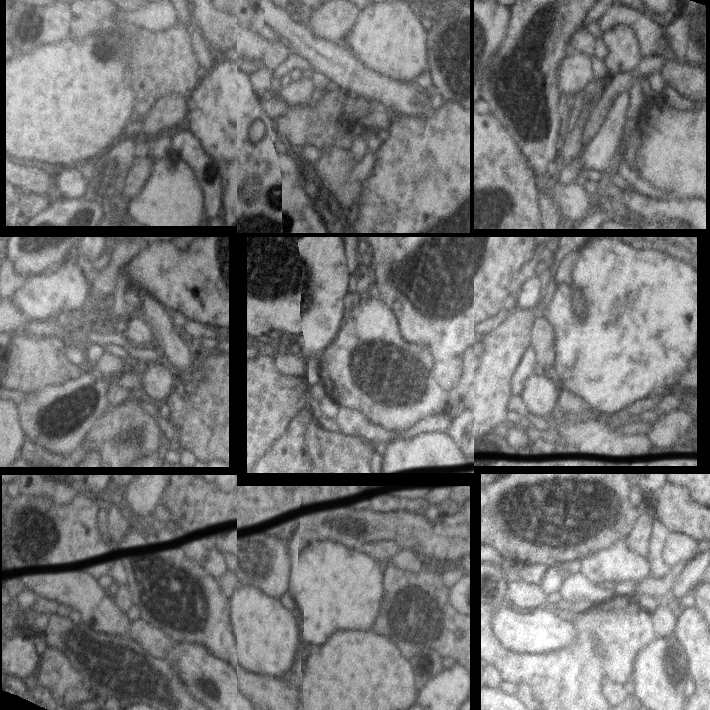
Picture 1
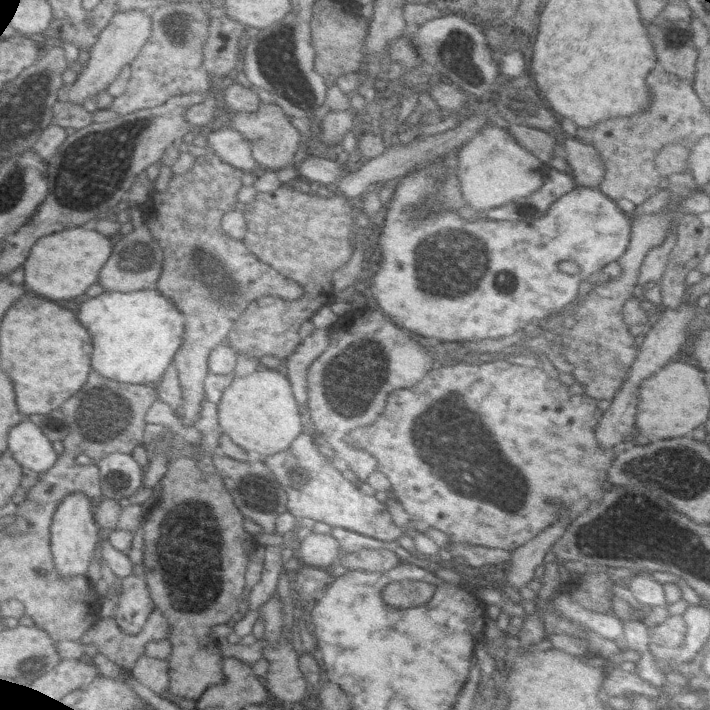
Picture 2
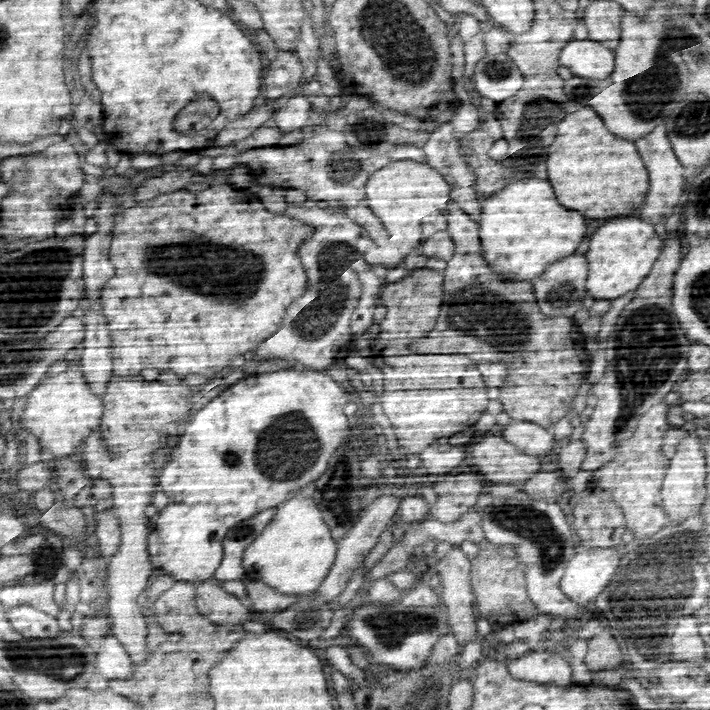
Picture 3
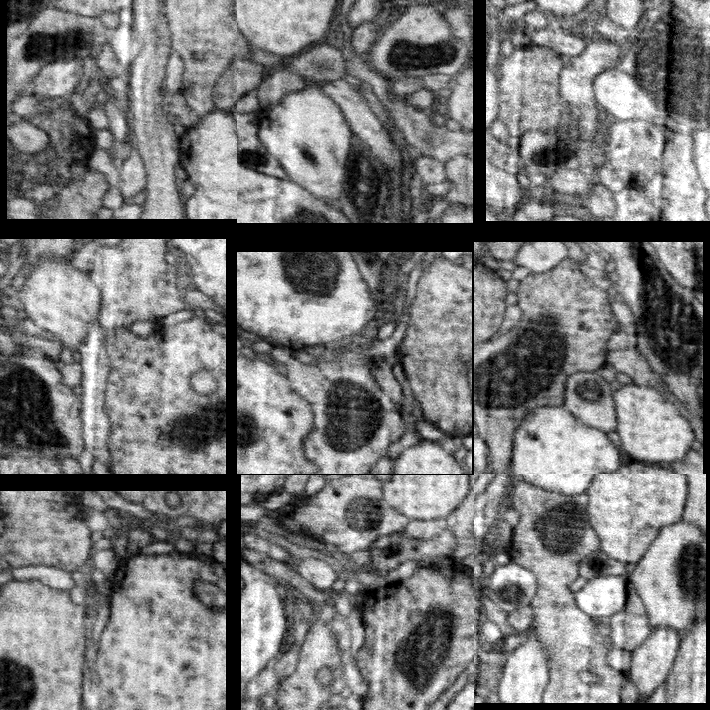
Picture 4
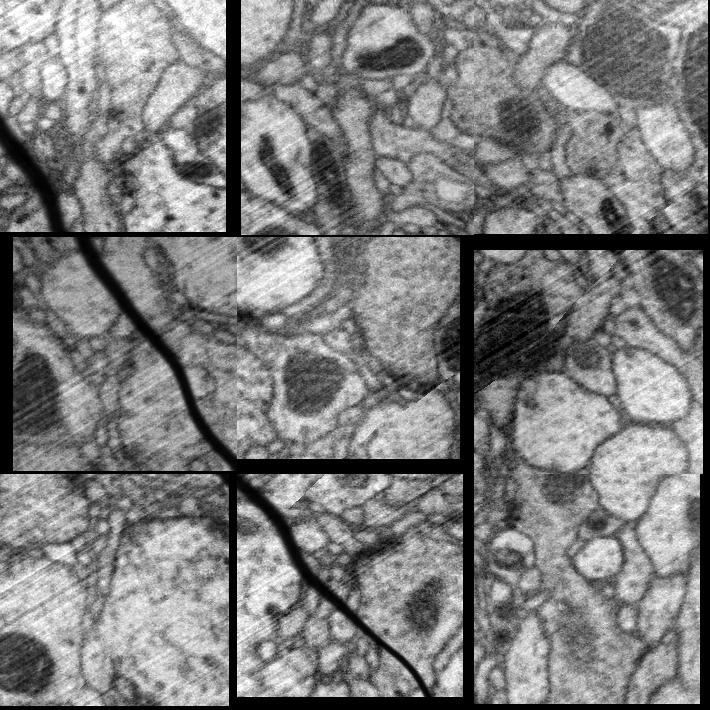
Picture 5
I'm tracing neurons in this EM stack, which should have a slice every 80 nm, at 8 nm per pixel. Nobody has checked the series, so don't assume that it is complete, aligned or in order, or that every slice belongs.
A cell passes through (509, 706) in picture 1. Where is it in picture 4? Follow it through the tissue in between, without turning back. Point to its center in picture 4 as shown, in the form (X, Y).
(629, 630)

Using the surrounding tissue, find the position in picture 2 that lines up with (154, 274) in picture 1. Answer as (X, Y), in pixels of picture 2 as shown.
(428, 164)

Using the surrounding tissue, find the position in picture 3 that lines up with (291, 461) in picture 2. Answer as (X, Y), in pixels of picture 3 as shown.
(357, 177)

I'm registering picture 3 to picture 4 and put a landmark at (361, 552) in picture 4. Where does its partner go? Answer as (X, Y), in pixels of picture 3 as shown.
(338, 130)

